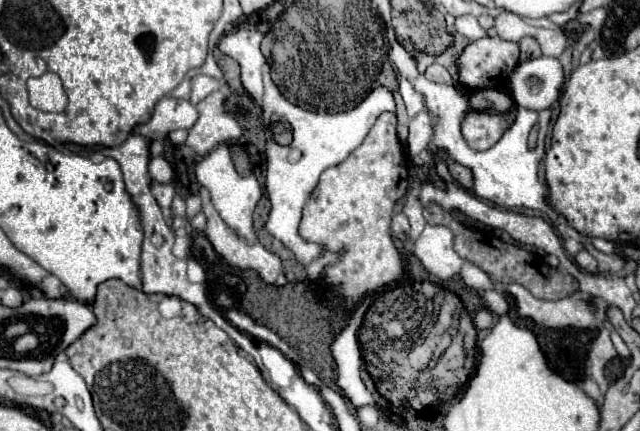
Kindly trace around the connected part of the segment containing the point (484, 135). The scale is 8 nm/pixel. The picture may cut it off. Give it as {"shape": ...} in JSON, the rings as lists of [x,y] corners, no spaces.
{"shape":[[[511,107],[505,115],[483,115],[477,111],[467,111],[461,123],[461,133],[473,149],[485,151],[493,147],[501,139],[501,135],[513,125],[515,115],[517,107]]]}

